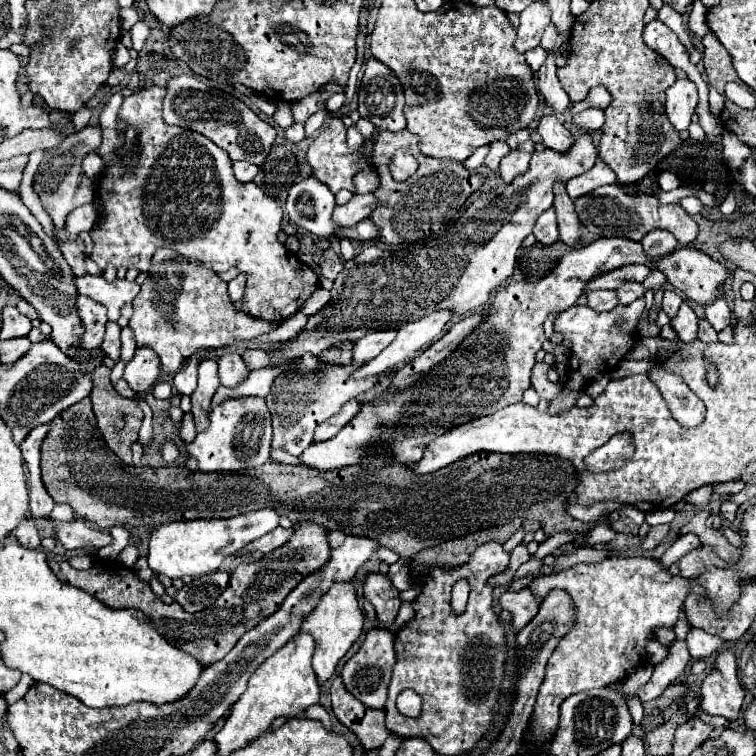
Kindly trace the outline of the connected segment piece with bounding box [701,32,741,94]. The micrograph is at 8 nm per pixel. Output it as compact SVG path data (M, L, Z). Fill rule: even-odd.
M707 32L701 40L703 44L703 64L709 76L709 84L717 88L717 92L723 94L723 88L727 82L741 82L737 72L733 70L731 56L727 50L719 44L719 40L713 36L713 32Z

